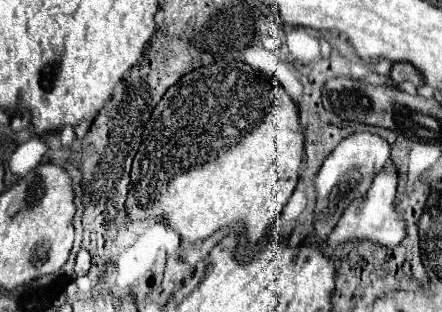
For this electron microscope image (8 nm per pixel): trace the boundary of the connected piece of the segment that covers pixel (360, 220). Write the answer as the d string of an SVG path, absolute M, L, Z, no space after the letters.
M386 167L382 169L382 173L374 179L372 187L368 189L368 193L360 199L354 199L342 219L338 221L336 229L332 231L332 235L328 237L330 245L346 245L346 243L354 243L354 241L370 241L378 247L384 249L392 249L398 247L406 235L406 223L404 219L394 211L394 201L396 201L396 171L394 167Z

